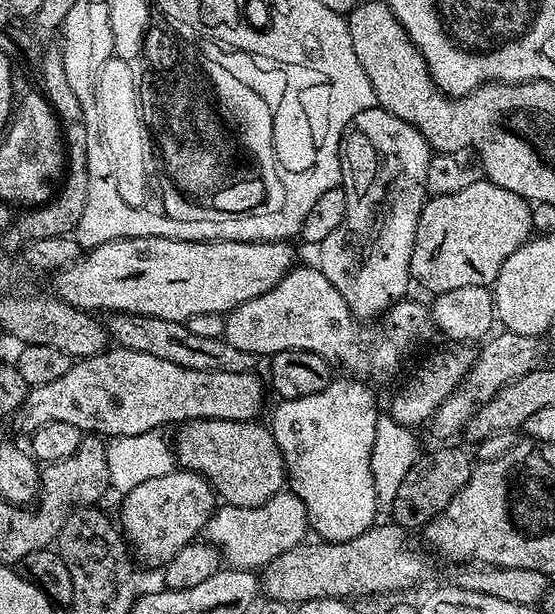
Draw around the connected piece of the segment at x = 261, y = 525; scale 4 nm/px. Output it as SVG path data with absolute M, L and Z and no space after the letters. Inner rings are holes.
M282 489L258 507L218 506L205 523L203 535L230 568L260 569L275 557L287 553L287 549L306 542L309 530L309 515L303 501L292 491Z

